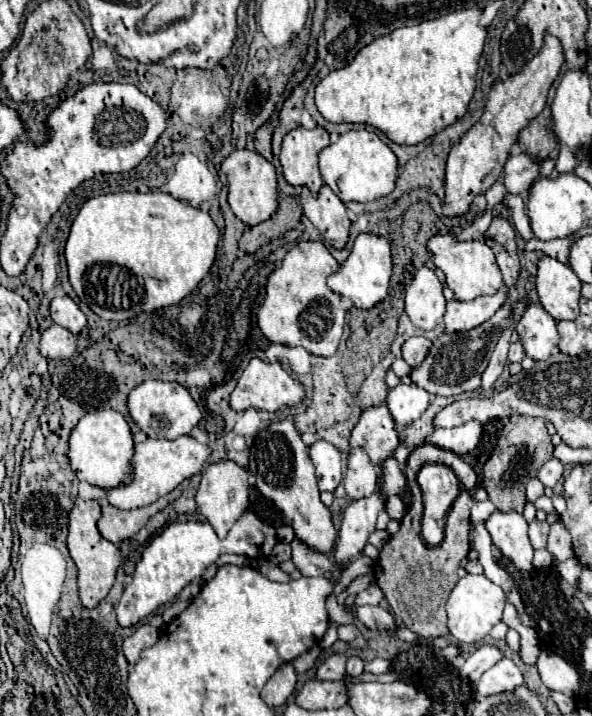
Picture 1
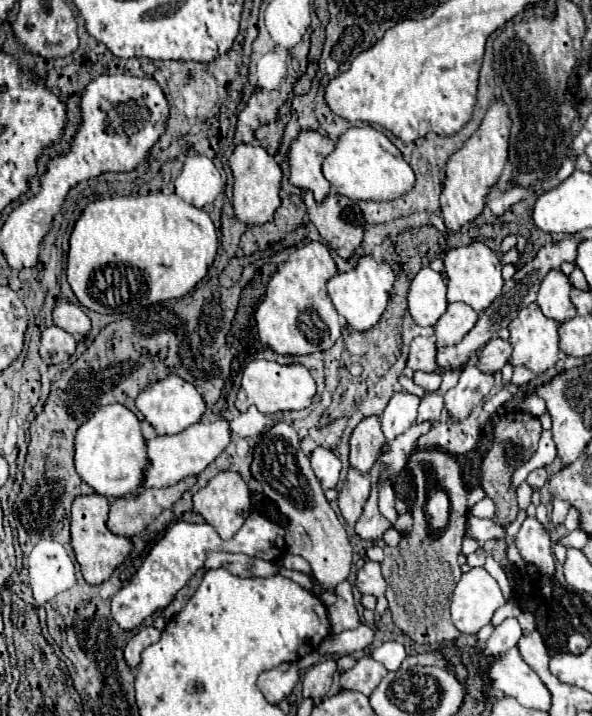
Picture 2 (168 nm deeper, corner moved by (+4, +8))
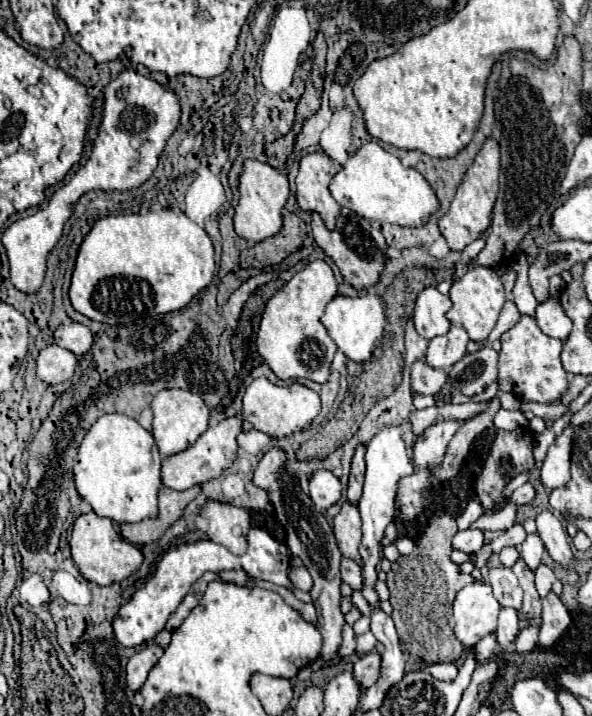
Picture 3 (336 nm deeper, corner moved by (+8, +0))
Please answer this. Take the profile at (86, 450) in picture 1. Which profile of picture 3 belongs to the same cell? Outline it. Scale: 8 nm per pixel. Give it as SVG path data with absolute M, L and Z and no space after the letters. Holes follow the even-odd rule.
M104 414L78 446L74 460L76 490L98 516L106 516L118 524L140 522L158 514L156 494L162 486L160 462L162 458L148 430L126 414Z

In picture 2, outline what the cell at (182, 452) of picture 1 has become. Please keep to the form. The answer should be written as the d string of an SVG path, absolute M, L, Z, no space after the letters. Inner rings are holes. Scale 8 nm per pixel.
M224 418L214 422L196 422L180 434L156 436L148 440L148 458L152 466L144 474L146 488L168 488L186 476L198 476L210 462L214 462L230 442L230 424Z

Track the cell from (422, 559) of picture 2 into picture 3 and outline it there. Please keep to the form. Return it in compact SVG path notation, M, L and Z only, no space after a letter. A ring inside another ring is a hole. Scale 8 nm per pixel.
M422 532L410 556L400 556L392 562L386 574L390 590L392 620L400 642L406 644L412 656L426 662L452 662L462 654L462 644L452 632L452 600L460 588L474 582L470 574L462 574L458 564L450 560L452 538L456 532Z

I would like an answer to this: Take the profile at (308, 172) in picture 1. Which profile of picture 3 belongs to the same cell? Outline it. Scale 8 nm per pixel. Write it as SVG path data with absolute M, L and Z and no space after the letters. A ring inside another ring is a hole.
M318 150L302 156L296 176L296 200L300 208L318 212L330 230L336 224L340 206L330 196L328 184L338 170L340 164L336 164L336 160L332 160L328 154Z

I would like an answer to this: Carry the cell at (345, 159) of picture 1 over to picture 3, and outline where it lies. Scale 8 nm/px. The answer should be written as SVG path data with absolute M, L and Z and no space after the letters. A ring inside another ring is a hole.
M374 140L362 144L348 156L346 164L330 182L330 194L340 206L350 208L366 220L400 226L420 226L438 208L438 200L424 176L414 168L404 168L394 154L380 148Z

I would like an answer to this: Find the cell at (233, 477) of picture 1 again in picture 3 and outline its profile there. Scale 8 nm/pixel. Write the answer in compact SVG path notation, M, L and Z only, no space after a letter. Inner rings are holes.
M206 500L200 516L208 522L206 534L212 542L226 546L232 554L246 552L246 532L250 530L250 512L246 508L220 500Z

